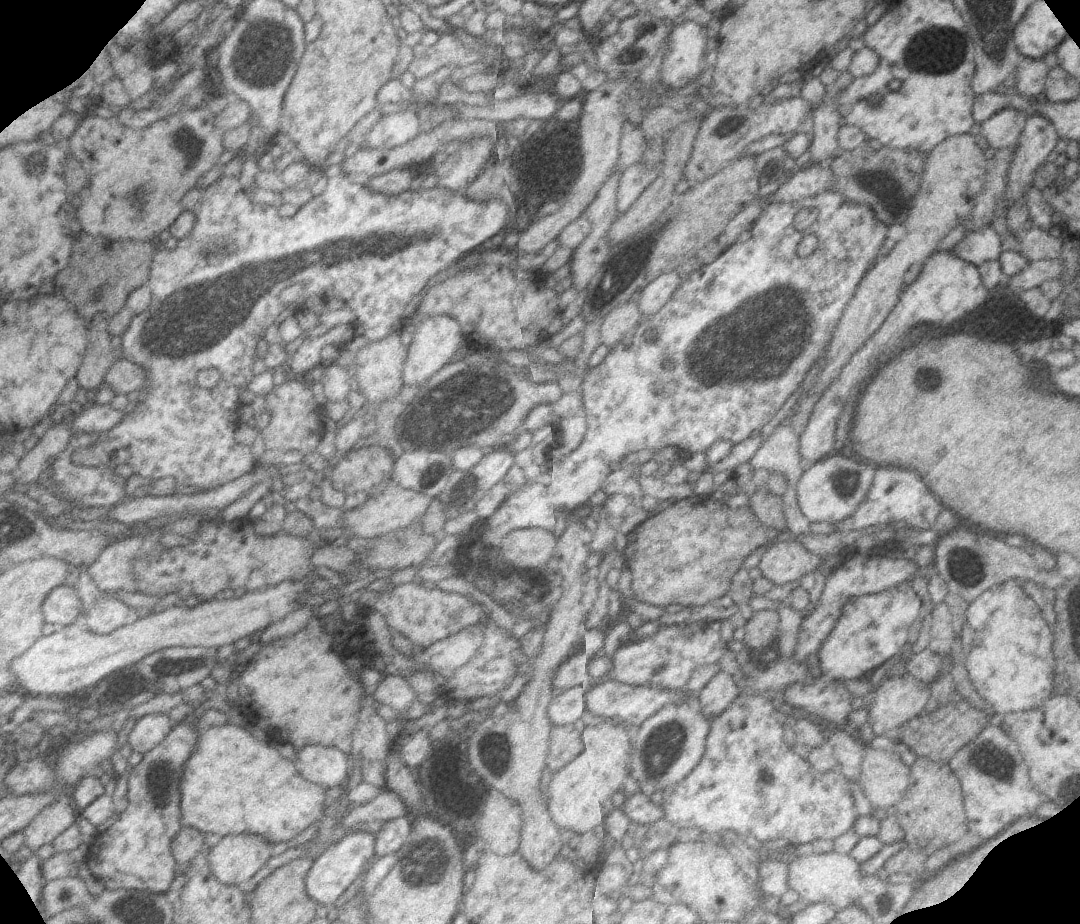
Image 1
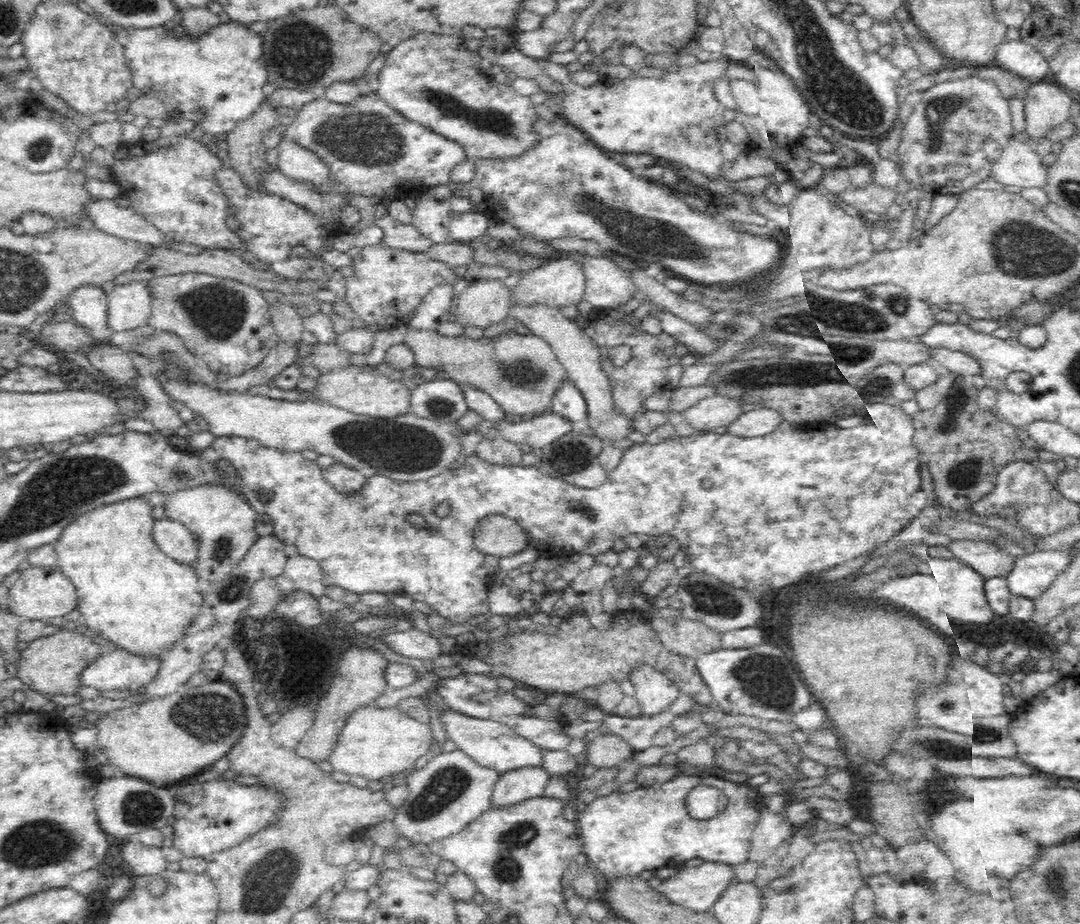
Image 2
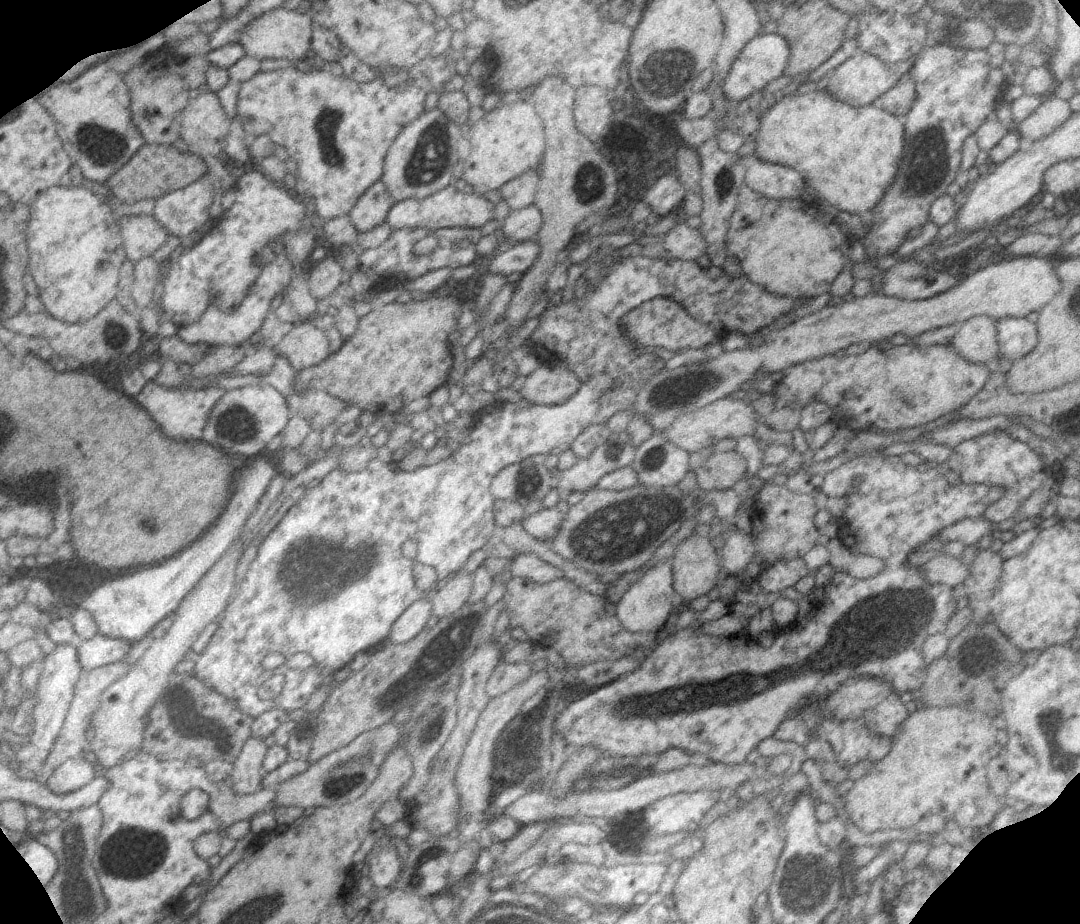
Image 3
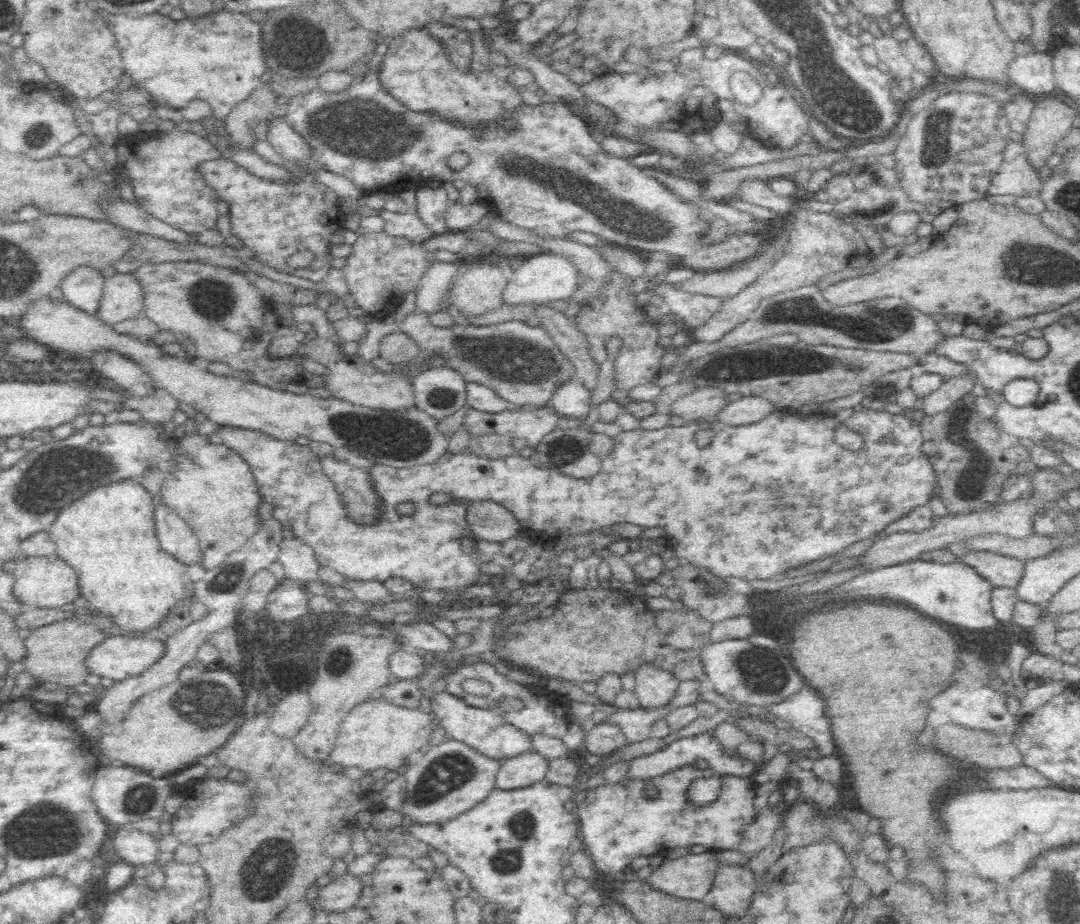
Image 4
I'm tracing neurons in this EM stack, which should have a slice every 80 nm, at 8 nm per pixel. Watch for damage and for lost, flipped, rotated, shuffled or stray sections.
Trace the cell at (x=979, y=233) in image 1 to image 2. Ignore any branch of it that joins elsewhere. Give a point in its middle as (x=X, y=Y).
(x=989, y=561)

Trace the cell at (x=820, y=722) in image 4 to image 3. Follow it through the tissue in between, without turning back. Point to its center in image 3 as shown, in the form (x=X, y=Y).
(x=178, y=412)

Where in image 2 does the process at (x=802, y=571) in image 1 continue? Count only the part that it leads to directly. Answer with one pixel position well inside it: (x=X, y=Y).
(x=656, y=693)

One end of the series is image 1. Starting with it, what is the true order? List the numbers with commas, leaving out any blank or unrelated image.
1, 3, 4, 2

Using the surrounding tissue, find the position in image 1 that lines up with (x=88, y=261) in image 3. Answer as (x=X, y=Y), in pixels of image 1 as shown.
(x=996, y=641)

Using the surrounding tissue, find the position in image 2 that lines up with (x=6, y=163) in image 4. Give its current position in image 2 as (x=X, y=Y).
(x=9, y=173)

